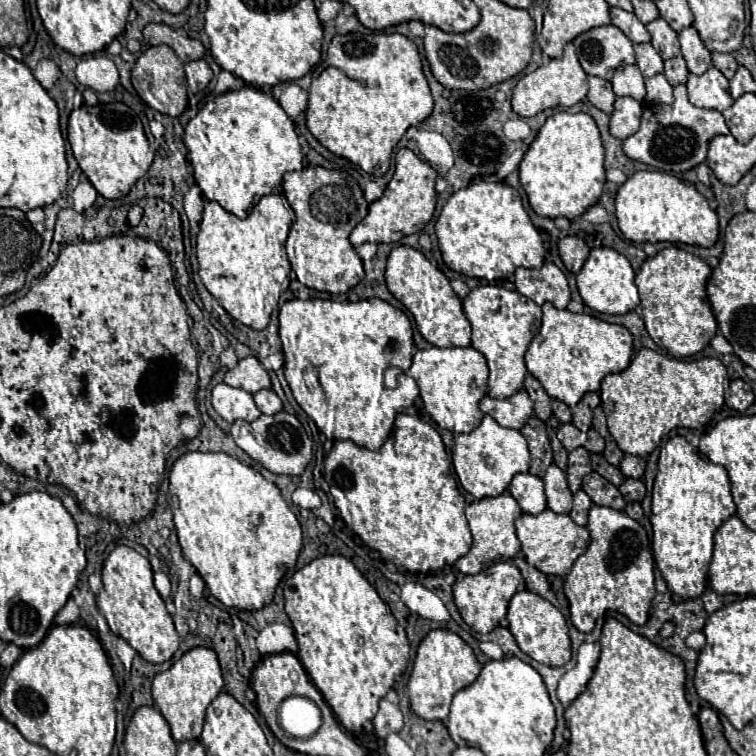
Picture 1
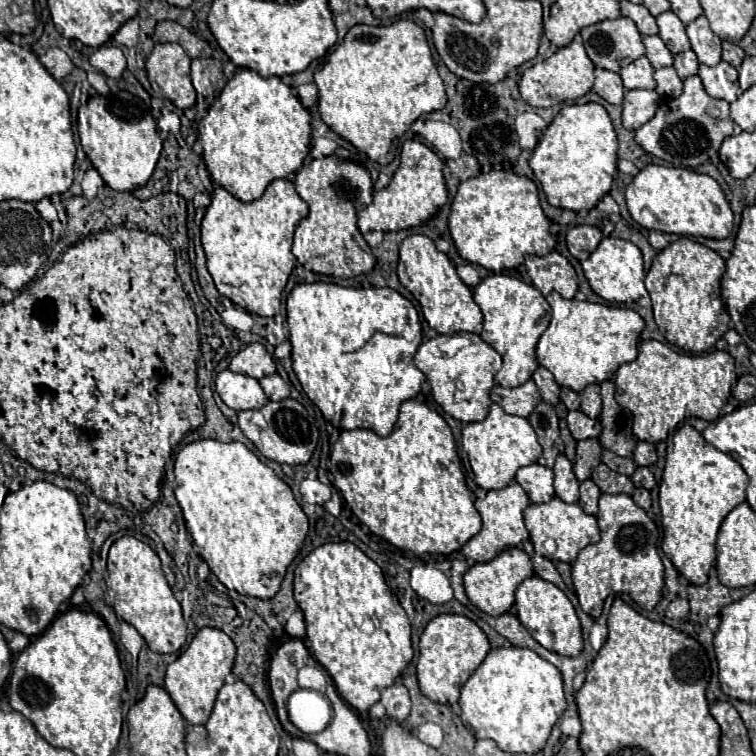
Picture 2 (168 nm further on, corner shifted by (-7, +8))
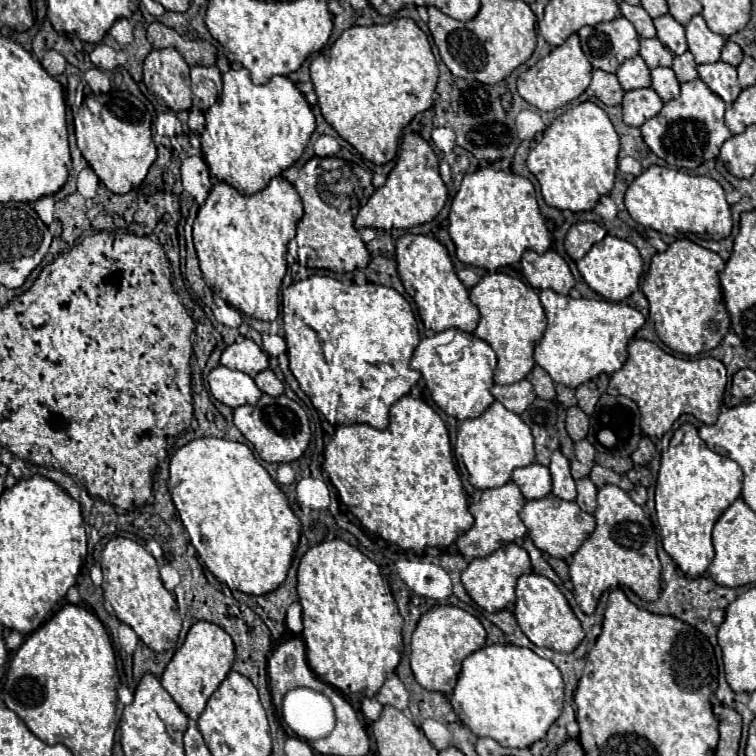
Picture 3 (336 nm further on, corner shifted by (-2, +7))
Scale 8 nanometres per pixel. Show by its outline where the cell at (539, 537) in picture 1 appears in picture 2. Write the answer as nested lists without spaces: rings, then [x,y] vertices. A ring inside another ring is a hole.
[[[557,496],[543,504],[529,504],[525,510],[525,526],[531,534],[535,554],[555,562],[571,564],[585,546],[599,542],[597,518],[585,514],[579,504],[567,504]]]

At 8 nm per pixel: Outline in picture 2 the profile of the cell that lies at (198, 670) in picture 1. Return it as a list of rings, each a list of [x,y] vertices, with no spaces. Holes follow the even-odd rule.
[[[201,628],[187,650],[167,666],[165,674],[165,690],[175,700],[179,712],[189,724],[205,724],[213,710],[219,688],[225,684],[225,678],[231,674],[235,660],[235,644],[233,640],[217,630],[217,628]]]

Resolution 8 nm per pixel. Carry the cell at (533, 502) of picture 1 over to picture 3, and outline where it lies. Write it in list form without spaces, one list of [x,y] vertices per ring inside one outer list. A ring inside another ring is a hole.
[[[538,463],[514,469],[512,481],[520,487],[520,491],[526,499],[542,499],[542,497],[550,495],[550,491],[552,491],[550,471],[548,471],[548,467],[538,465]]]

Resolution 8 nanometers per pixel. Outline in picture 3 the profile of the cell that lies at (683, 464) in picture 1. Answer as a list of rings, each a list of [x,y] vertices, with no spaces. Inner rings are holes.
[[[684,423],[674,431],[668,451],[662,455],[656,481],[656,513],[664,551],[688,577],[702,575],[712,557],[712,527],[718,517],[740,497],[742,469],[728,457],[722,457],[706,447],[698,437],[698,429]]]

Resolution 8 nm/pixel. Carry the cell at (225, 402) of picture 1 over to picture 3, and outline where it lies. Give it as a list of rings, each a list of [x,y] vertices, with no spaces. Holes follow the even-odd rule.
[[[224,365],[212,369],[212,373],[208,375],[208,387],[214,399],[232,409],[240,405],[254,405],[262,397],[262,391],[256,387],[250,375],[228,369]]]

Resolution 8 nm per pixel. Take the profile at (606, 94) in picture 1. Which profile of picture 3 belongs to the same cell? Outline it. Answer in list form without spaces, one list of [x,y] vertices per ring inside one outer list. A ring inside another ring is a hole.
[[[594,69],[592,75],[592,83],[590,83],[590,91],[604,103],[604,105],[620,105],[622,103],[622,95],[624,89],[620,87],[616,75]]]

